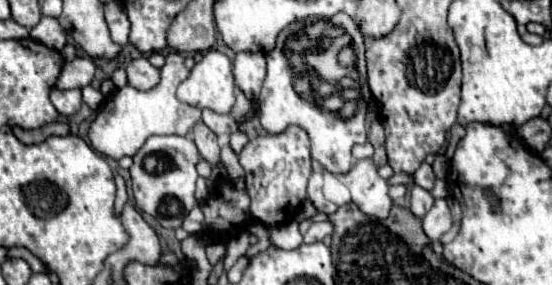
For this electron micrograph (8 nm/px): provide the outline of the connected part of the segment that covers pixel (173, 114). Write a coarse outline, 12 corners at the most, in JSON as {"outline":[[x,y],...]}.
{"outline":[[169,53],[151,91],[117,89],[97,111],[93,149],[119,161],[151,135],[187,135],[199,109],[175,97],[189,77]]}

